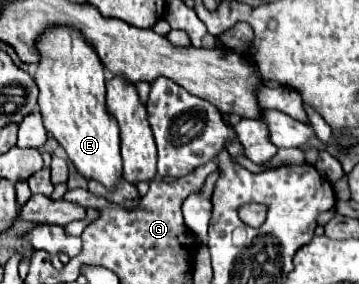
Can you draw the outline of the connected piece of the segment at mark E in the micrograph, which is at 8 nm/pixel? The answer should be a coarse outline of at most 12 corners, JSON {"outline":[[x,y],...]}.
{"outline":[[46,31],[34,79],[46,131],[82,177],[116,191],[120,131],[104,65]]}

